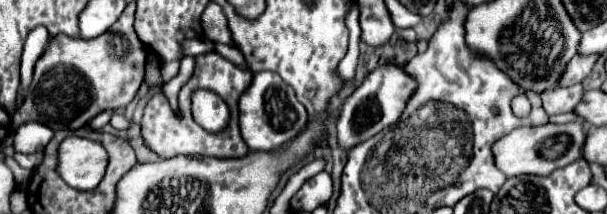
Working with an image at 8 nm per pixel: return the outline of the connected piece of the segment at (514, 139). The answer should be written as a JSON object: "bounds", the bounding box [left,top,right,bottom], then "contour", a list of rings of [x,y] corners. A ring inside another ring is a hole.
{"bounds":[492,123,584,177],"contour":[[[546,123],[546,125],[538,125],[538,127],[518,127],[514,131],[510,131],[508,135],[500,137],[498,141],[494,141],[492,145],[492,155],[494,155],[494,165],[506,175],[506,177],[518,177],[518,175],[550,175],[554,169],[564,167],[576,159],[580,159],[582,153],[582,139],[584,139],[584,129],[582,123],[564,123],[564,125],[554,125],[554,123]],[[556,135],[566,135],[570,139],[570,145],[566,147],[566,151],[548,161],[544,157],[538,155],[538,145],[544,143],[550,137]]]}

